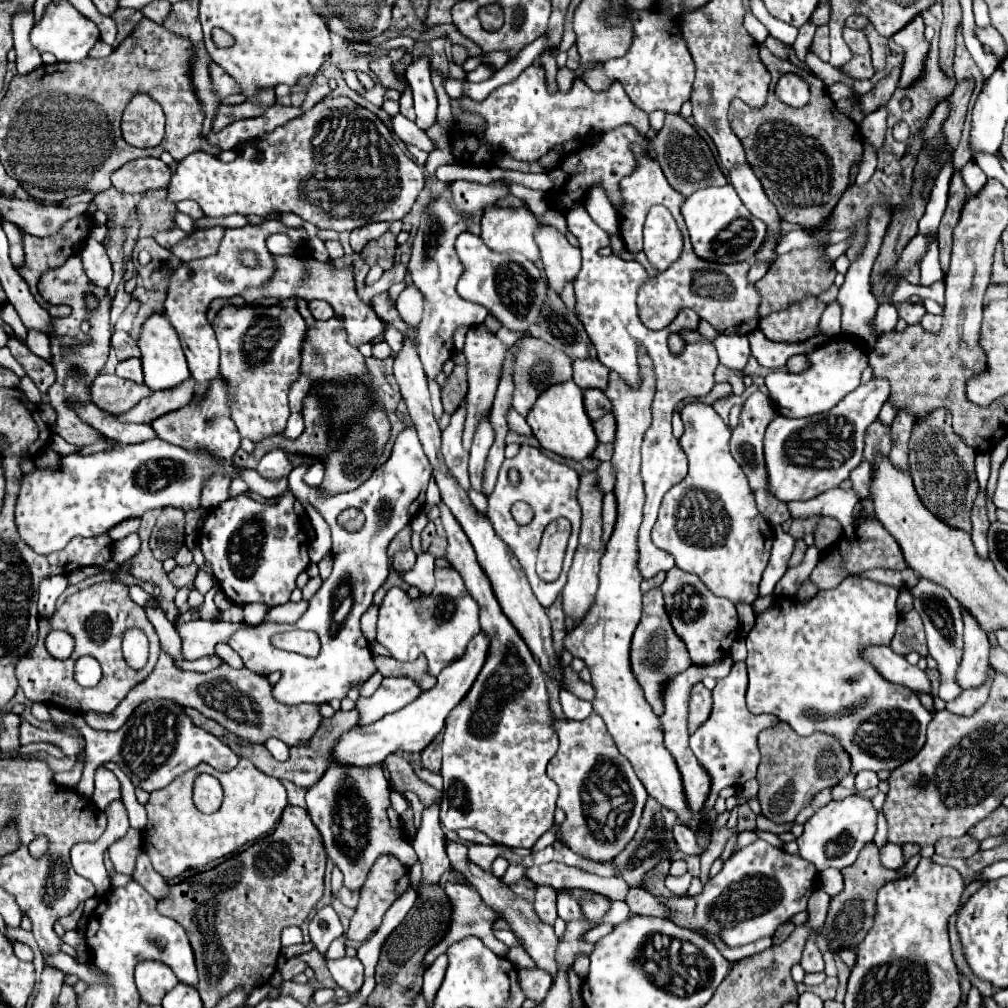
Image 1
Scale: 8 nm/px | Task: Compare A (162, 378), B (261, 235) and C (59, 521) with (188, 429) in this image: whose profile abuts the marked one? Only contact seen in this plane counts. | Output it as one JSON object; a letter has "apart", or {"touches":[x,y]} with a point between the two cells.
{"A":"apart","B":{"touches":[212,380]},"C":{"touches":[188,450]}}

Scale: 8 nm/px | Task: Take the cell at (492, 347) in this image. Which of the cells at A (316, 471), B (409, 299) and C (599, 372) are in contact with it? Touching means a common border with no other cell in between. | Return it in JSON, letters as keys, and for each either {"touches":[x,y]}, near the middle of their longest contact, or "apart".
{"A":"apart","B":"apart","C":"apart"}

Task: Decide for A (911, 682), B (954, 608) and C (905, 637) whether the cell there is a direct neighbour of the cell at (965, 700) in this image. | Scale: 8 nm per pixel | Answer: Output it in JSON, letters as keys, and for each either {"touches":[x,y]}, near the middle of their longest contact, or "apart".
{"A":"apart","B":{"touches":[954,698]},"C":"apart"}

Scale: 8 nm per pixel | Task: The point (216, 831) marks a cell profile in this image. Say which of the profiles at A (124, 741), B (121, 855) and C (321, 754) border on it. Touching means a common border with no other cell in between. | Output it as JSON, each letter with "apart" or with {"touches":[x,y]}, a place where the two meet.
{"A":{"touches":[194,767]},"B":{"touches":[142,840]},"C":{"touches":[259,769]}}

